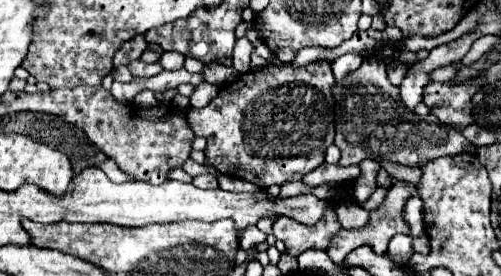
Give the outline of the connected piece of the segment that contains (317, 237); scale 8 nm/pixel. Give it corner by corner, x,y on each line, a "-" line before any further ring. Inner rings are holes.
333,206
327,208
325,216
315,226
305,226
305,224
291,220
291,218
277,218
273,224
275,238
285,242
287,254
291,254
295,258
309,248
325,250
329,246
329,240
339,230
341,230
341,224
337,220

